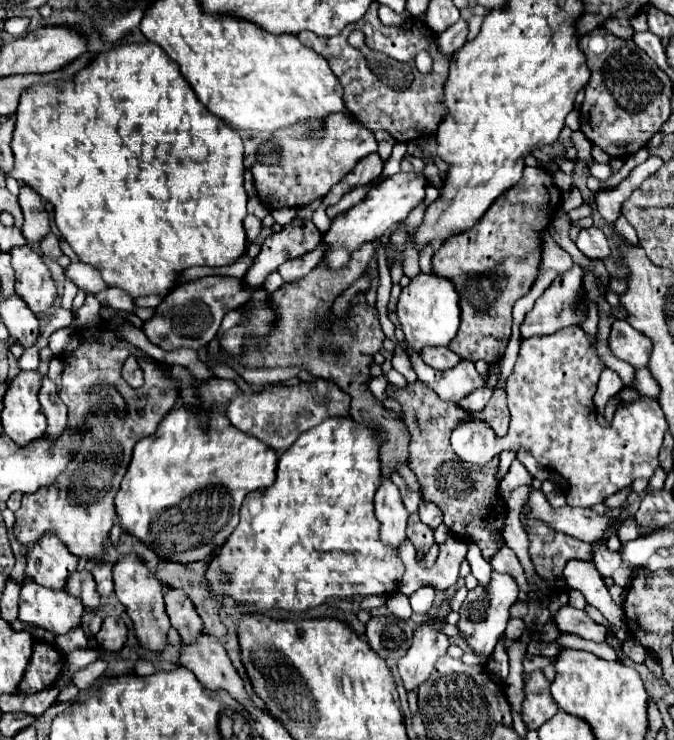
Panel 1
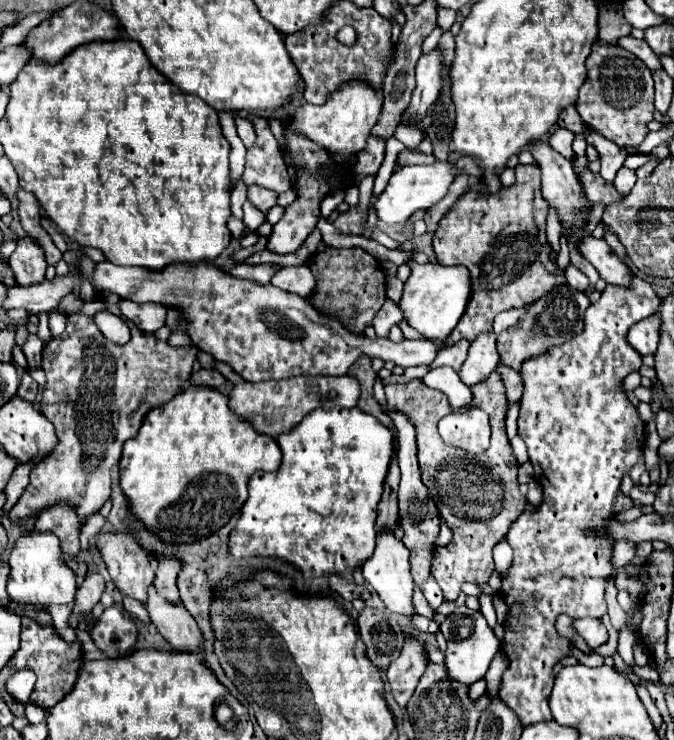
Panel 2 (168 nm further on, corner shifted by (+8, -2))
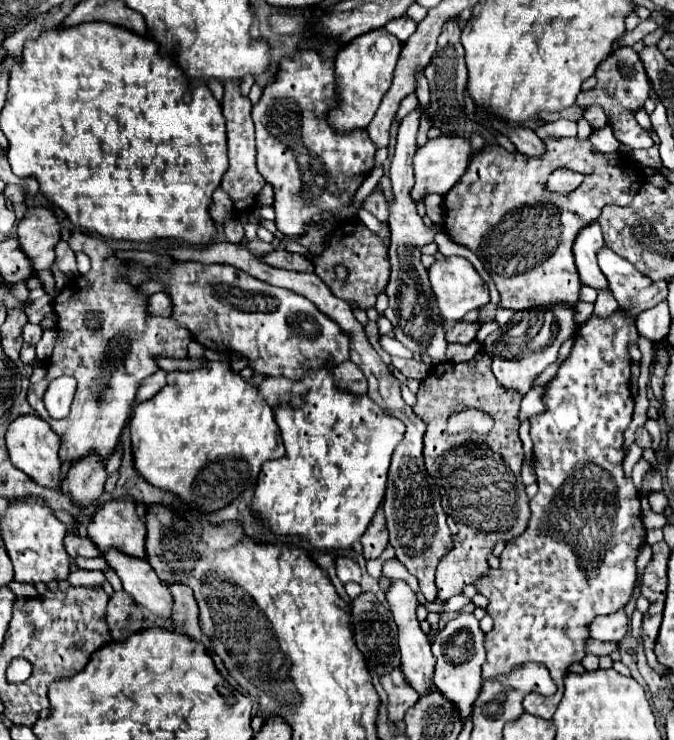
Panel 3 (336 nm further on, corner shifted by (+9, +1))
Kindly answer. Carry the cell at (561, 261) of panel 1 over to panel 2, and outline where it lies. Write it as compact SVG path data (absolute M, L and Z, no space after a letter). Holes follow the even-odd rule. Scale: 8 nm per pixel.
M572 265L566 267L566 277L568 277L568 285L580 293L586 293L586 289L590 287L590 279L580 269L576 269Z

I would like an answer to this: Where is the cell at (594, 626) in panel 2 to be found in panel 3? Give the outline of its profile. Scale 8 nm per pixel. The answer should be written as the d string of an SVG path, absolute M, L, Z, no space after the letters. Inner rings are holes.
M625 612L597 616L589 626L589 636L601 642L619 642L627 634L627 622Z

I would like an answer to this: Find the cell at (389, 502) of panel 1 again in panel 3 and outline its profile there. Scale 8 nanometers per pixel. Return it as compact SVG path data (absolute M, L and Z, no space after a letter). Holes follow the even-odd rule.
M391 578L389 580L389 586L385 590L385 600L389 604L389 610L393 614L393 620L395 624L399 626L399 652L401 652L401 668L403 668L403 674L407 674L407 680L409 684L419 692L419 694L425 694L429 690L429 686L433 684L431 678L433 678L433 668L435 668L435 656L431 652L431 642L429 642L429 636L421 630L419 626L419 620L417 620L417 596L415 592L409 588L407 582L403 580L395 580Z

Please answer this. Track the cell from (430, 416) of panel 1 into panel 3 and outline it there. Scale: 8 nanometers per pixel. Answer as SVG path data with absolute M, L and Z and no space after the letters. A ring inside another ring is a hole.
M477 354L463 364L437 364L431 374L421 382L415 414L427 424L423 458L427 472L443 490L443 510L457 522L459 532L453 536L453 548L439 560L435 572L437 597L448 600L461 594L467 584L475 584L491 568L487 556L499 540L511 540L519 536L529 522L529 498L521 482L523 448L519 440L519 412L521 394L505 388L491 372L491 358ZM459 408L481 408L495 420L491 436L449 434L445 430L447 416ZM491 468L491 472L487 472Z

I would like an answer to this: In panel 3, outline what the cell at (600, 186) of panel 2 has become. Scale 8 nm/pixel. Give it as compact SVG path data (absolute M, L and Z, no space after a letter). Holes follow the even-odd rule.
M557 138L557 140L545 140L547 156L541 158L527 158L523 154L511 154L501 146L489 146L483 152L477 152L463 178L455 188L451 188L445 196L445 232L449 238L469 250L475 252L475 256L483 262L485 270L493 278L501 302L497 306L485 306L479 308L479 320L477 324L493 322L497 308L533 308L539 304L551 304L551 302L569 302L577 304L581 280L571 256L571 240L575 240L575 232L583 228L583 224L589 224L591 220L599 218L599 212L605 204L617 204L627 206L633 198L633 192L643 184L643 174L635 172L629 160L621 160L619 152L601 154L597 152L589 140L579 138ZM555 168L573 168L575 172L583 174L583 184L565 198L559 196L545 196L543 182Z

